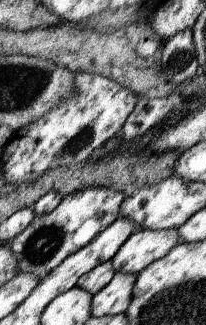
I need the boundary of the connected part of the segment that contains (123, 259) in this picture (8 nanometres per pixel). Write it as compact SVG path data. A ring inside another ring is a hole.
M137 229L112 257L112 265L116 272L140 273L150 263L166 257L182 241L177 229Z

